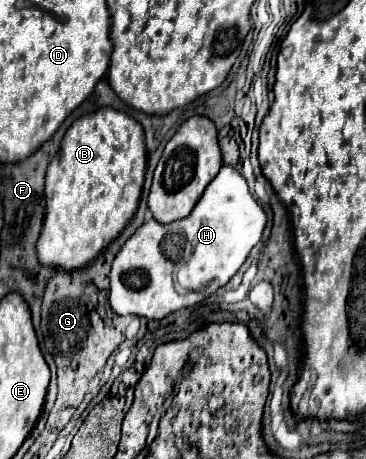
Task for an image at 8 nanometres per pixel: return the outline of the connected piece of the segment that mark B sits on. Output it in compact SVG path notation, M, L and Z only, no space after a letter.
M100 108L78 118L62 138L60 150L52 158L46 174L46 216L38 240L38 258L44 266L78 270L88 266L132 220L138 210L146 172L146 144L142 126L112 108Z

